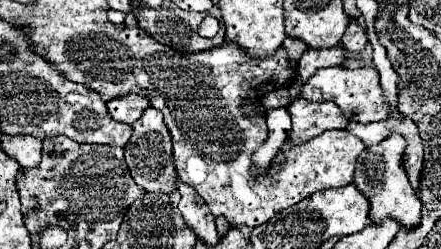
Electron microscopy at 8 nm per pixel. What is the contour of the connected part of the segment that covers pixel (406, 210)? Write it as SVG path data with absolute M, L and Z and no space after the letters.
M391 135L387 141L367 147L355 165L355 187L369 199L369 221L381 225L385 219L395 219L401 227L413 229L421 223L421 201L411 189L407 175L401 167L401 155L405 149L405 141L399 135Z

